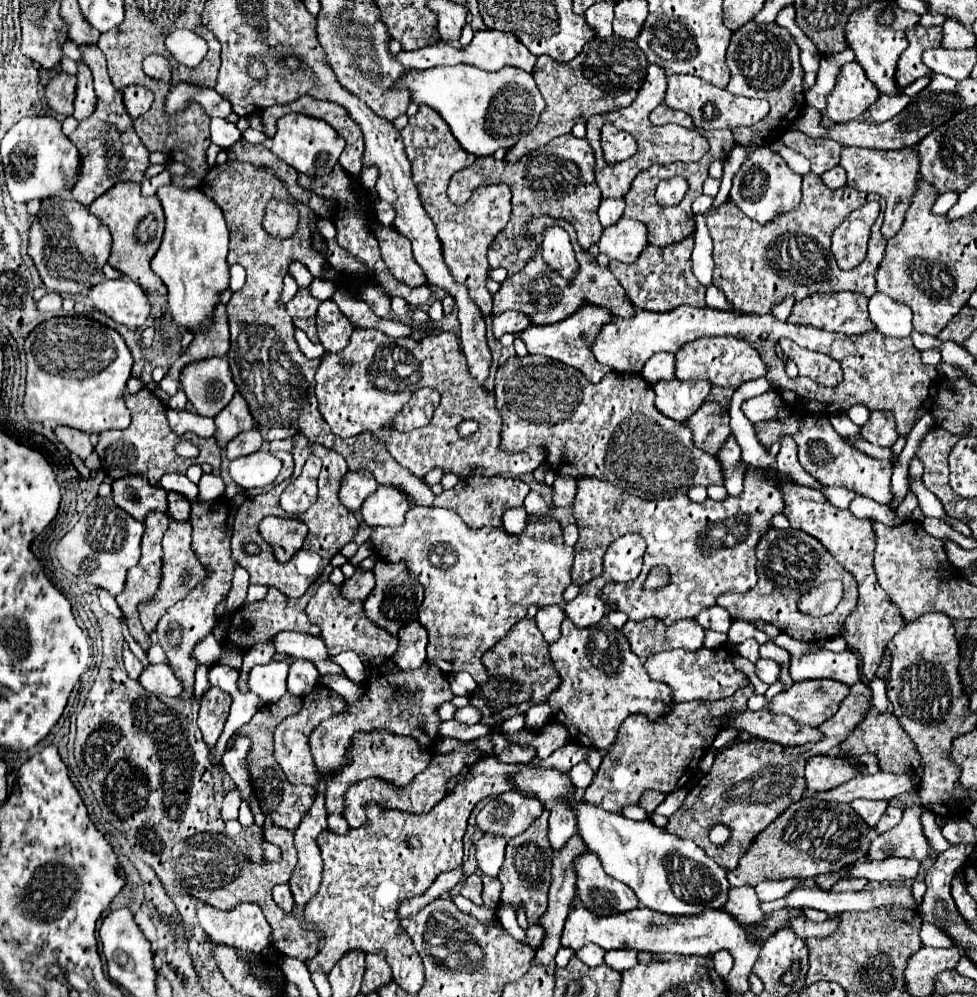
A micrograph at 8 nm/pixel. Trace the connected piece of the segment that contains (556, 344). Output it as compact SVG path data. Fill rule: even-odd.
M587 304L585 308L581 308L581 312L575 312L571 318L563 322L549 324L549 326L533 324L527 330L523 330L519 338L525 342L529 354L539 354L559 360L567 366L581 370L583 376L587 376L591 382L599 382L607 372L611 372L611 368L605 368L603 364L597 364L597 360L593 360L593 354L589 352L589 340L593 340L593 336L597 336L597 328L601 328L601 324L607 324L611 318L613 318L611 312L605 312L605 308L593 308Z

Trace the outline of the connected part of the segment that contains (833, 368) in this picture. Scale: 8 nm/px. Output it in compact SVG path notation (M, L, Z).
M781 338L779 346L797 364L799 376L809 376L813 382L817 382L821 386L837 386L841 382L839 364L833 362L831 358L827 358L823 354L807 352L807 350L799 348L797 344L789 342L787 338Z

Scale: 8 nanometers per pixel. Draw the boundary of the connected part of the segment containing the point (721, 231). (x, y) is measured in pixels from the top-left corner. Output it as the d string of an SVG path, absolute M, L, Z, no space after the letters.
M813 172L803 176L801 204L793 212L777 216L773 224L753 224L753 220L749 220L741 210L737 210L737 206L731 200L727 200L717 210L705 214L715 244L713 284L725 294L725 298L735 308L747 314L767 314L771 312L771 306L785 296L803 300L811 294L851 290L871 298L877 292L875 272L885 256L887 246L887 240L881 234L883 212L879 214L873 226L869 240L869 256L861 262L861 266L843 272L841 268L837 268L837 262L831 254L831 234L837 228L837 224L841 224L841 220L845 220L849 212L857 210L869 200L877 200L881 206L885 206L885 198L879 194L859 192L847 186L839 190L829 190L823 184L823 180Z

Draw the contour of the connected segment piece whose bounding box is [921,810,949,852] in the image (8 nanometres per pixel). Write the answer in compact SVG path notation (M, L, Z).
M923 810L923 816L921 816L923 832L925 832L927 840L931 842L933 850L935 850L935 852L943 852L943 848L947 848L947 846L949 846L949 842L945 842L943 834L941 834L941 828L939 828L939 824L937 824L935 820L937 820L937 816L935 816L933 812Z

